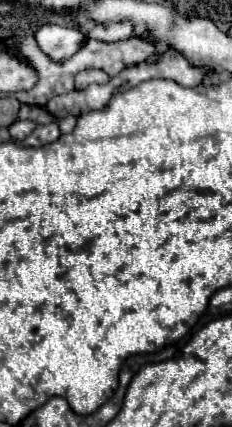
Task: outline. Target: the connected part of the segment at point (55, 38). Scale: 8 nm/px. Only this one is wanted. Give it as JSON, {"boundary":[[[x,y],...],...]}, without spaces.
{"boundary":[[[42,26],[36,32],[36,42],[42,48],[44,54],[48,54],[52,60],[64,60],[72,58],[78,48],[82,48],[82,42],[86,36],[76,28],[64,28],[64,26]]]}

